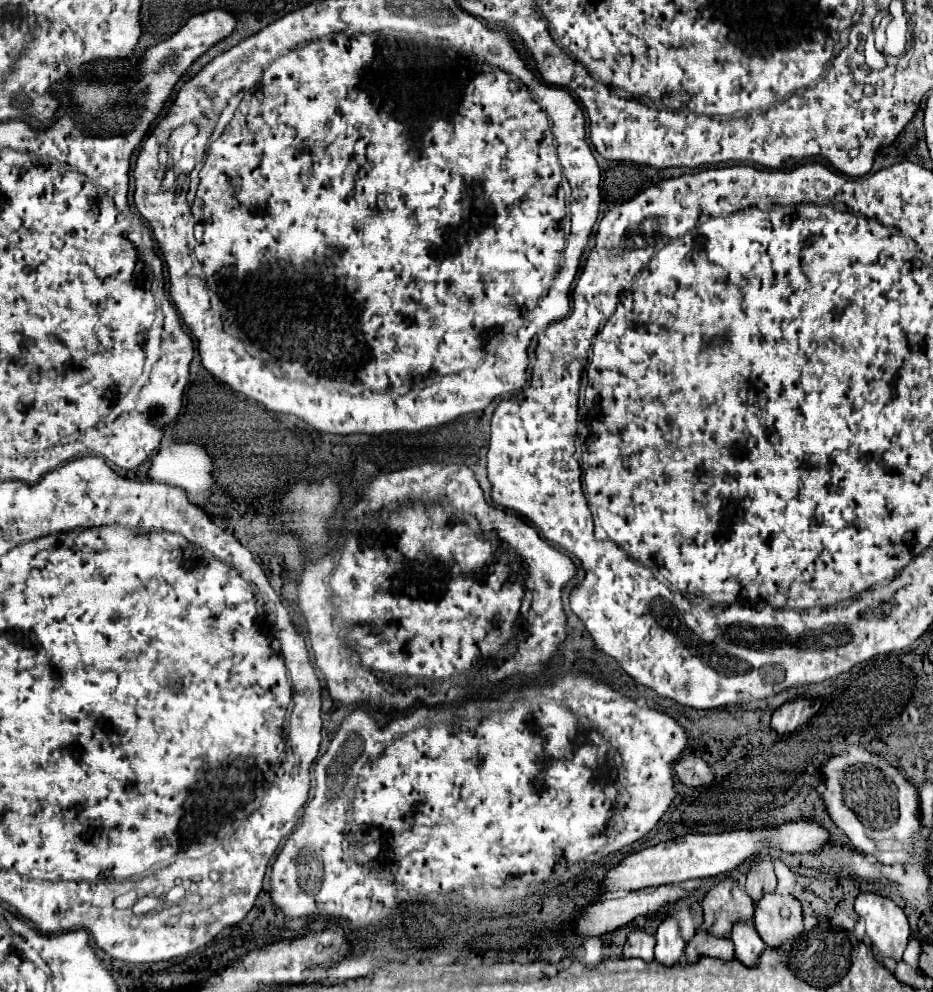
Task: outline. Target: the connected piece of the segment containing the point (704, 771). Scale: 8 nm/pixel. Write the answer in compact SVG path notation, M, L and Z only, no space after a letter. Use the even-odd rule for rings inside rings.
M684 756L676 762L674 766L676 770L676 776L686 784L686 786L692 786L692 788L698 788L698 786L706 786L714 780L714 772L712 768L708 766L708 762L704 762L702 758L698 756Z

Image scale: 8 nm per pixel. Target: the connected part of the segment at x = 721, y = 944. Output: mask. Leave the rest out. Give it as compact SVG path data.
M698 930L696 936L692 938L692 942L686 948L688 960L694 964L696 960L704 958L704 956L712 956L712 958L720 958L720 960L734 960L734 944L730 938L714 938L708 936L708 932Z

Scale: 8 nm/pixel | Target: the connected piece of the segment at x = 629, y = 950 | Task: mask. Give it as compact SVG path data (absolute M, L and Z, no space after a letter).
M636 930L624 944L624 958L642 958L646 964L654 960L654 936L646 930Z

